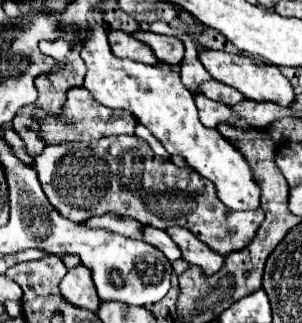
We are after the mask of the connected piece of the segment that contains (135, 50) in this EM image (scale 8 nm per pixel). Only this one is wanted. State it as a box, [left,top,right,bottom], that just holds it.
[109,32,159,66]

